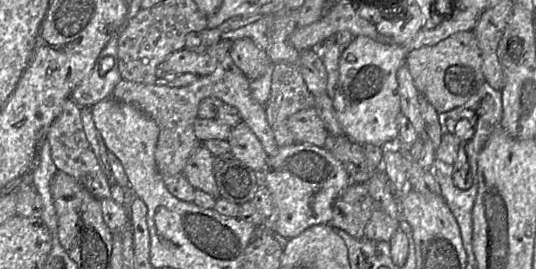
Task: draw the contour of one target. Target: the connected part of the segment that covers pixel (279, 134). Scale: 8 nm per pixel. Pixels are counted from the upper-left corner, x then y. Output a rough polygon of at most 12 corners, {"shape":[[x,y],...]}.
{"shape":[[298,63],[273,64],[264,108],[277,147],[288,119],[314,106]]}

